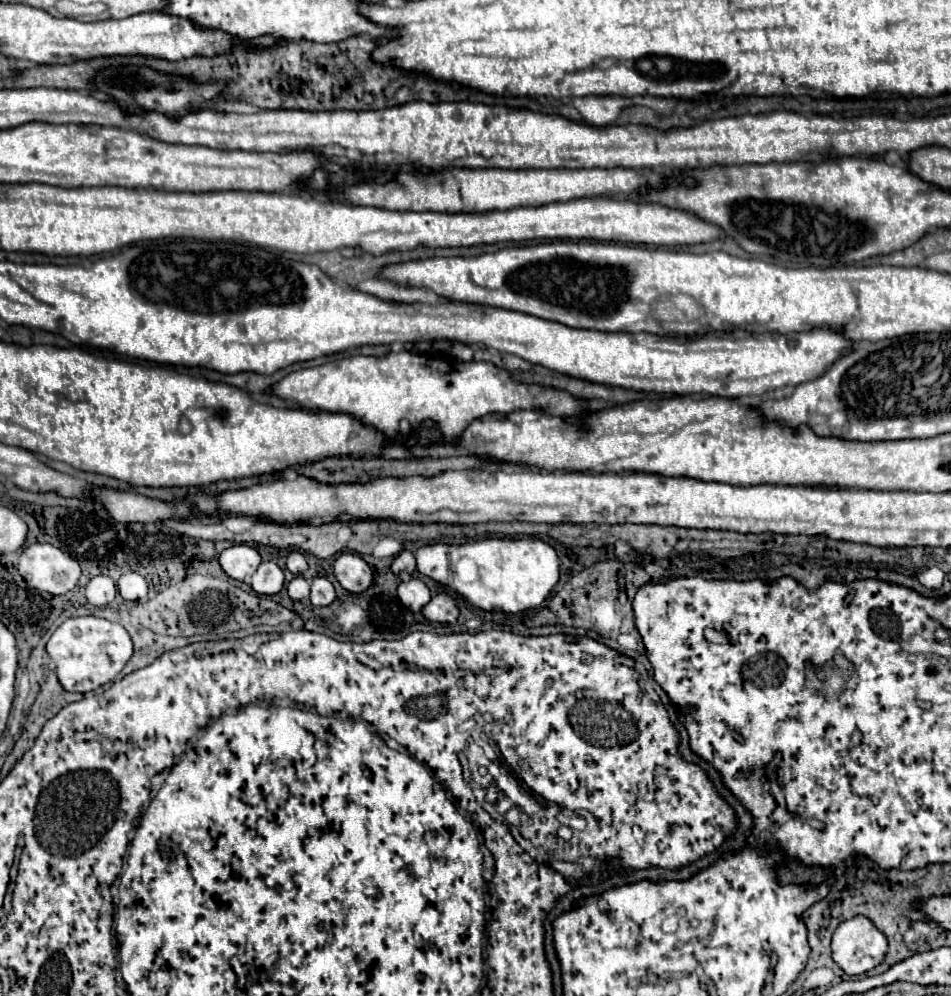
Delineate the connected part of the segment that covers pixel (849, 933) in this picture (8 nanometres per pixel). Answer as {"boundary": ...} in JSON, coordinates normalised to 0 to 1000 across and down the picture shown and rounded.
{"boundary":[[[897,921],[880,931],[874,953],[876,965],[890,978],[904,979],[928,965],[933,943],[912,921]]]}

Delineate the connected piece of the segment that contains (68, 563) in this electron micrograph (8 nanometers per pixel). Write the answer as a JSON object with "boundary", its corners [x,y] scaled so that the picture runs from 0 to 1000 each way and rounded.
{"boundary":[[[37,545],[24,551],[20,575],[30,589],[43,595],[68,597],[81,587],[85,569],[64,551],[52,545]]]}

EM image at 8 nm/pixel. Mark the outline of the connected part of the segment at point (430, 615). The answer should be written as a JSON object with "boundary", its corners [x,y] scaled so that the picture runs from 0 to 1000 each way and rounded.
{"boundary":[[[462,595],[445,609],[445,619],[453,626],[478,626],[483,619],[483,609],[472,597]]]}

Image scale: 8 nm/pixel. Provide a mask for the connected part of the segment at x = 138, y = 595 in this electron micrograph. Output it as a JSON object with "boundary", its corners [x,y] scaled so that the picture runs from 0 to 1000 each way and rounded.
{"boundary":[[[131,575],[123,583],[125,597],[134,603],[152,603],[155,601],[155,583],[146,575]]]}

